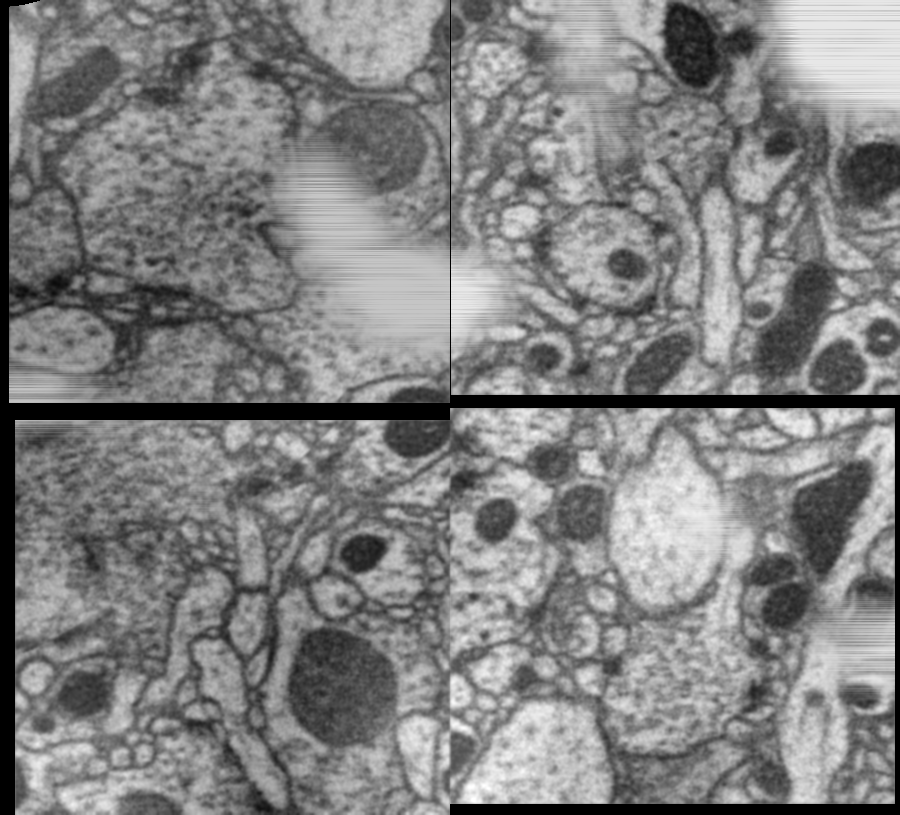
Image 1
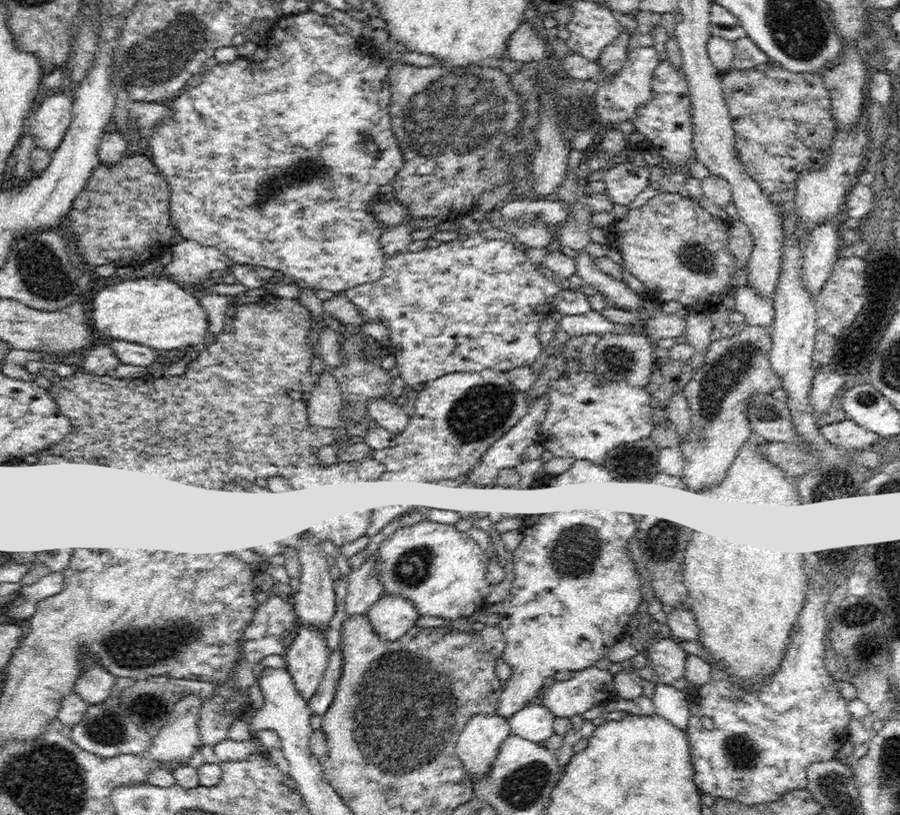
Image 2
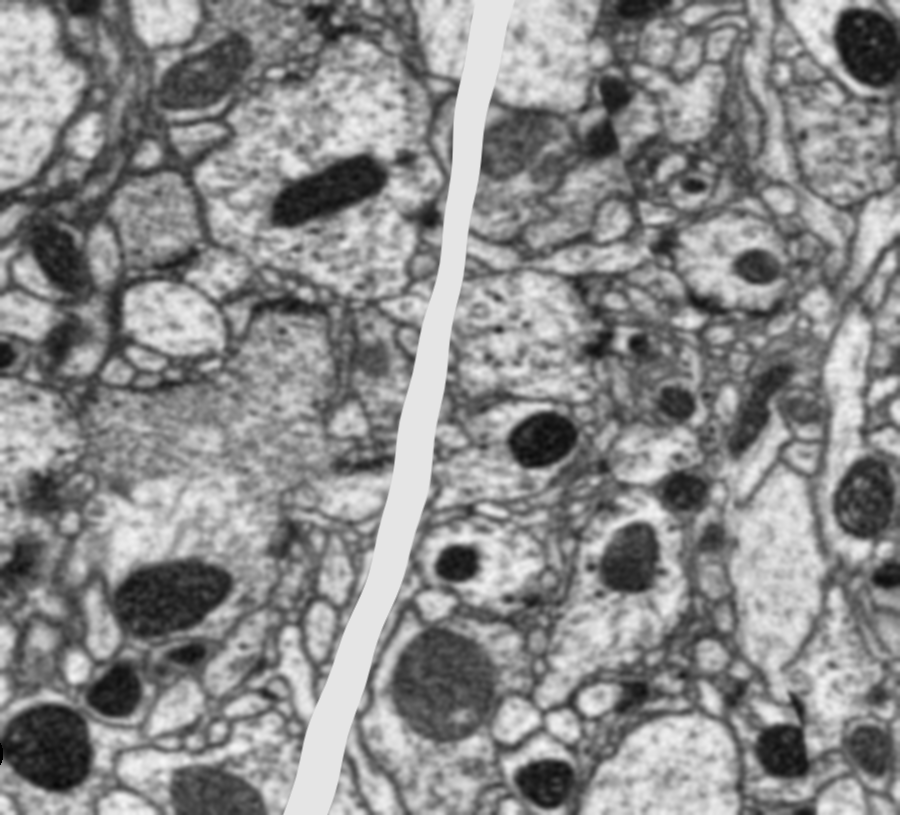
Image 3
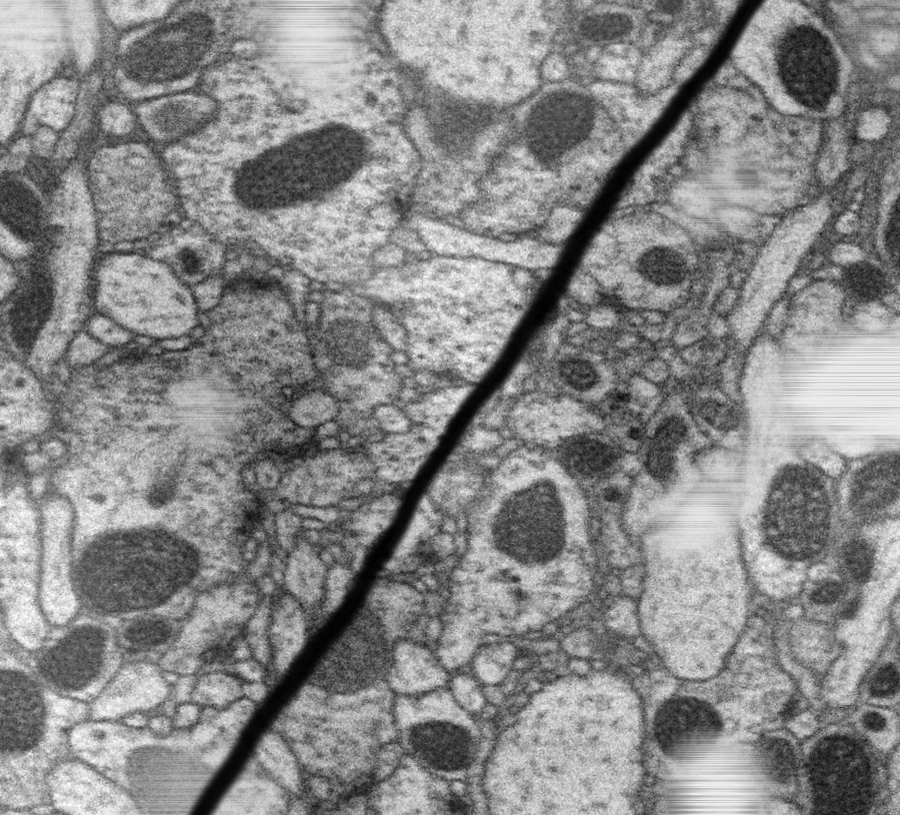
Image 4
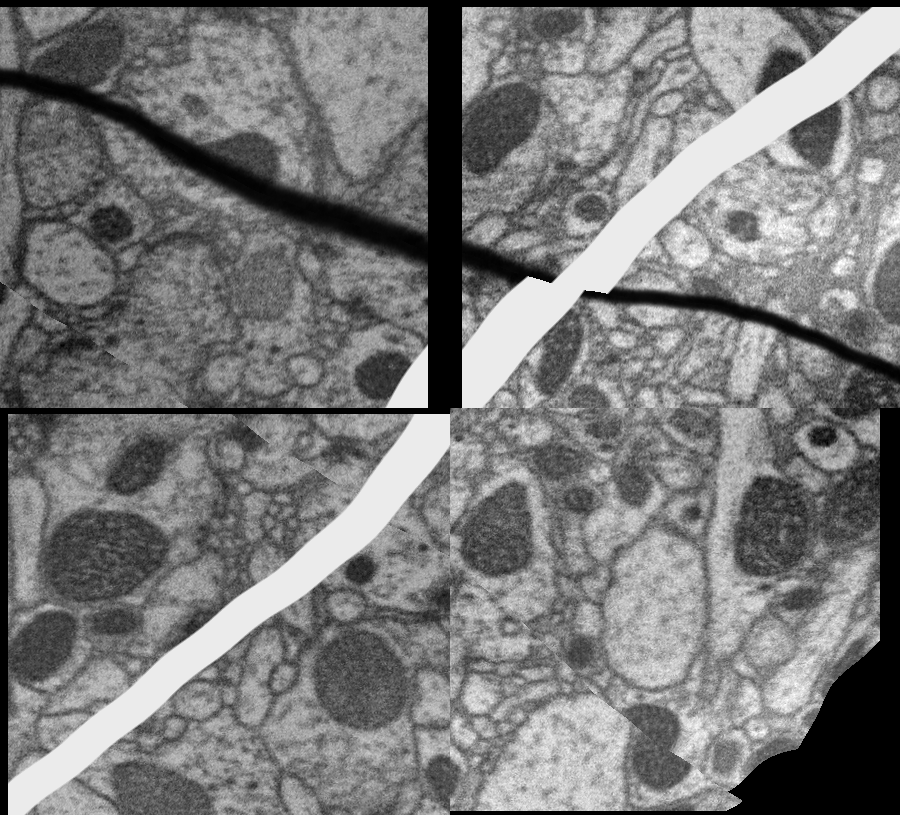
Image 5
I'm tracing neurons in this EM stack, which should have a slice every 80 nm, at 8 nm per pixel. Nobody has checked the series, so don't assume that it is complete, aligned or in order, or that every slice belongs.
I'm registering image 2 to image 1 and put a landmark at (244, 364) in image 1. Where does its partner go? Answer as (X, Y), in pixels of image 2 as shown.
(335, 340)

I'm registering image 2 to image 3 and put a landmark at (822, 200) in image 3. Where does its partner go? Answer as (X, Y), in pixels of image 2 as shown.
(758, 189)

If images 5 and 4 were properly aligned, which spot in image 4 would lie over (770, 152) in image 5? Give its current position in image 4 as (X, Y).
(770, 104)

